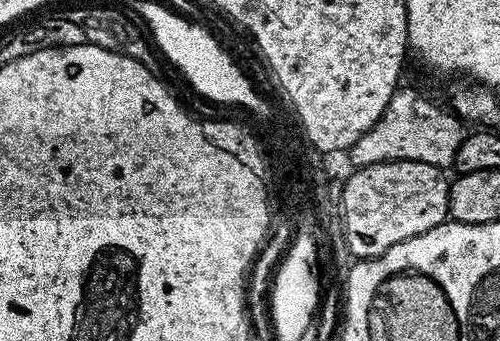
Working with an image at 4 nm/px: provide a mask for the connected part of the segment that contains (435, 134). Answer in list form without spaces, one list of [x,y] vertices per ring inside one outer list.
[[[402,87],[391,102],[387,102],[387,110],[383,110],[379,122],[375,122],[375,126],[371,126],[371,130],[367,130],[363,138],[348,149],[347,156],[354,160],[357,168],[388,160],[414,160],[433,164],[442,170],[448,169],[459,146],[463,146],[467,124],[460,116],[442,108],[420,96],[415,89]]]

